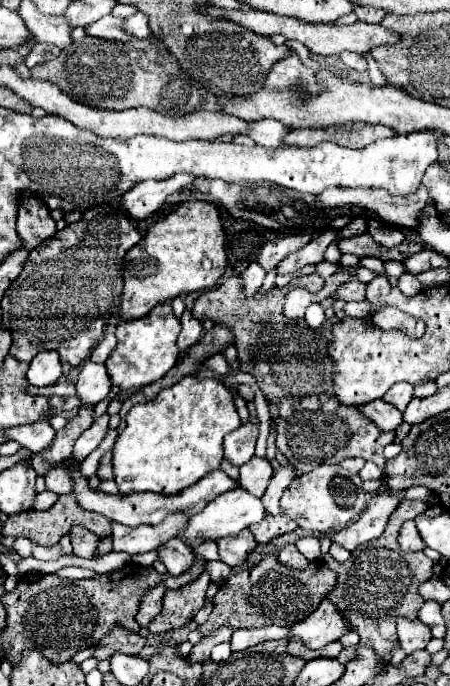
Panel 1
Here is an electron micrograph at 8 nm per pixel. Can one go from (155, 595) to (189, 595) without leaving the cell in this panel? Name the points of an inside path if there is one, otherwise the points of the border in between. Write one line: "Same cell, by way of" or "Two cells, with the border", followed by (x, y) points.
Two cells, with the border (147, 628), (150, 625), (150, 622), (154, 618), (156, 618), (156, 616), (158, 616), (160, 612), (162, 612), (162, 600), (164, 599), (167, 590)

